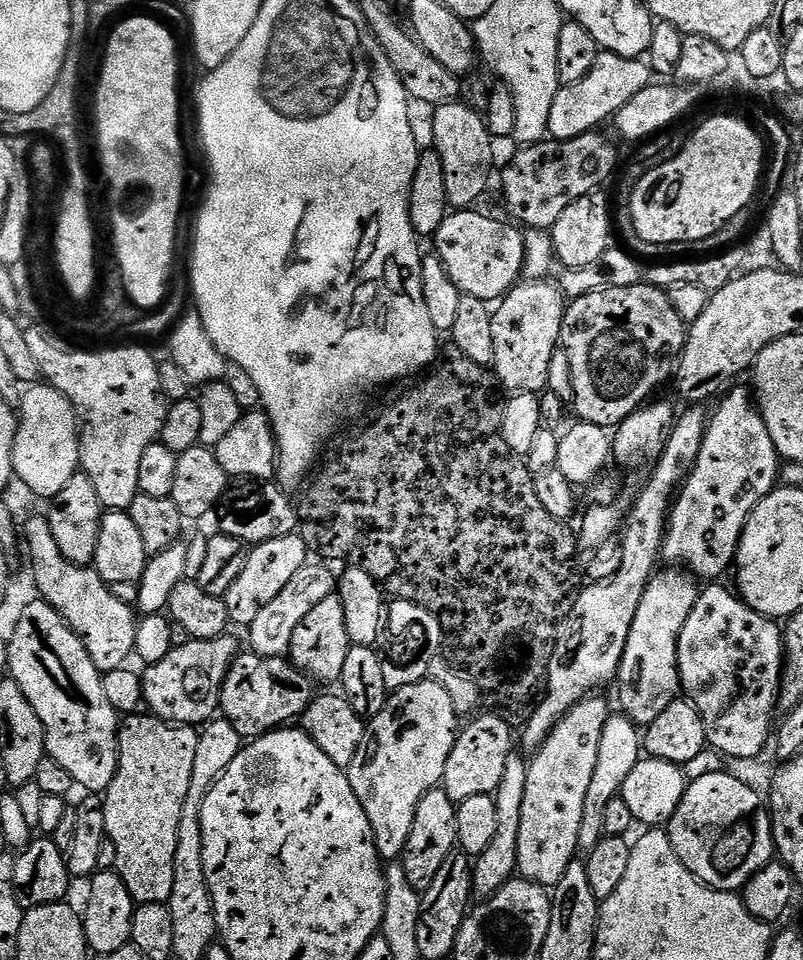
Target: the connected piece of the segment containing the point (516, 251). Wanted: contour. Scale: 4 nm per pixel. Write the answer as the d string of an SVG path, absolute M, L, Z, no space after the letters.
M449 211L436 231L434 252L463 295L496 302L507 296L521 279L524 271L524 232L515 223L503 224L476 211Z

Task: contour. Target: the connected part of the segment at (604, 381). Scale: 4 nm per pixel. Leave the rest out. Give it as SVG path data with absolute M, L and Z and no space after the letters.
M639 283L632 286L622 286L621 288L603 288L594 293L588 293L584 297L573 299L567 305L564 314L564 334L562 337L562 351L570 358L570 374L572 375L572 395L576 412L581 421L585 424L597 424L606 429L619 426L632 412L637 411L649 399L655 388L660 388L664 383L673 379L677 363L684 353L684 344L688 341L689 325L684 323L682 318L678 318L678 310L670 302L668 292L663 288L655 288L646 283Z

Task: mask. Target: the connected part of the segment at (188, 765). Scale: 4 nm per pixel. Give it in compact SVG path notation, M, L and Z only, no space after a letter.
M137 714L123 721L118 739L118 770L102 796L106 836L114 842L116 851L114 870L137 905L167 904L174 890L179 824L190 791L200 733L186 724L169 724L151 714Z

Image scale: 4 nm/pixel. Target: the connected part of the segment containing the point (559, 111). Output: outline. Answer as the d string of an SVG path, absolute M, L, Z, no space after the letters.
M601 51L594 62L594 70L582 78L582 82L565 84L554 94L554 103L550 106L550 126L548 136L554 140L573 140L587 132L597 131L601 126L613 119L638 94L638 90L646 90L653 83L654 76L644 65L643 59L631 60L622 58L613 52Z

